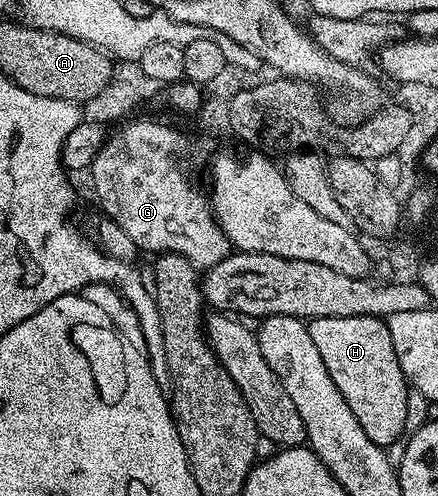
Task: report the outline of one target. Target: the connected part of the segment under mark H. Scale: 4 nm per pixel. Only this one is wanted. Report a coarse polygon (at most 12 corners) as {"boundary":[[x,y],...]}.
{"boundary":[[379,317],[308,326],[339,395],[382,447],[411,385]]}

